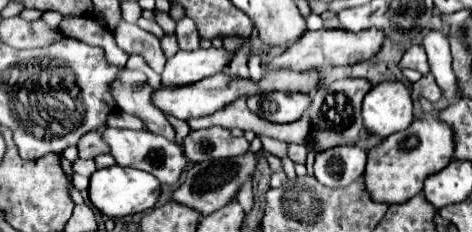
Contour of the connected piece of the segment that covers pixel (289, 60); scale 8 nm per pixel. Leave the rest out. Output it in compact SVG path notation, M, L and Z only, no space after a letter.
M369 28L365 32L345 32L345 30L309 30L301 40L291 44L281 56L269 62L273 68L293 68L293 70L307 70L307 68L333 68L345 64L357 64L363 60L373 58L385 42L385 34L377 28Z

